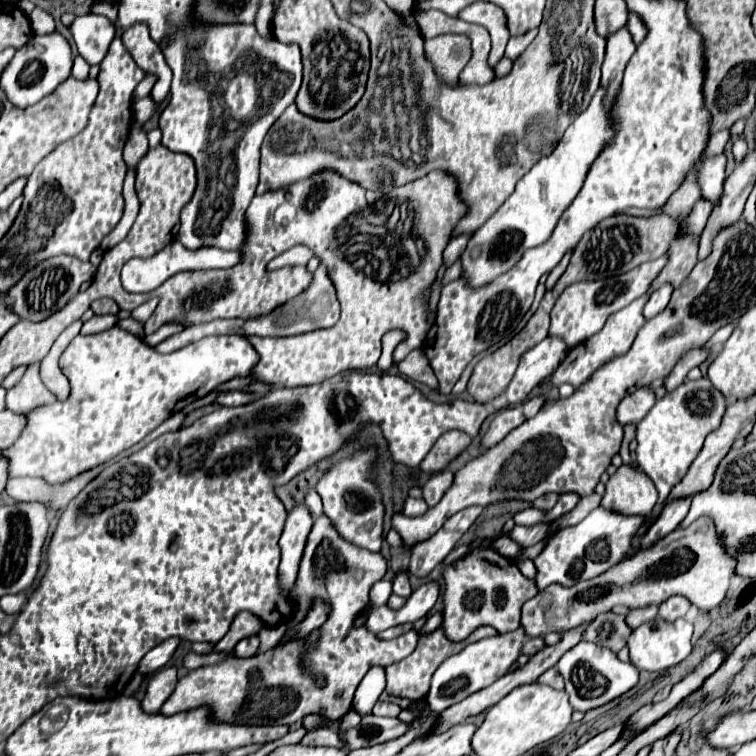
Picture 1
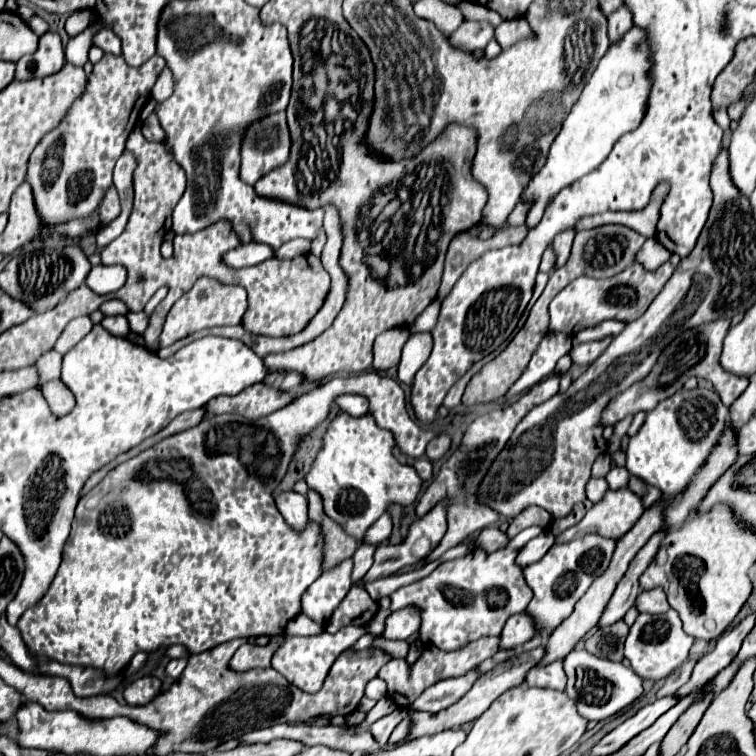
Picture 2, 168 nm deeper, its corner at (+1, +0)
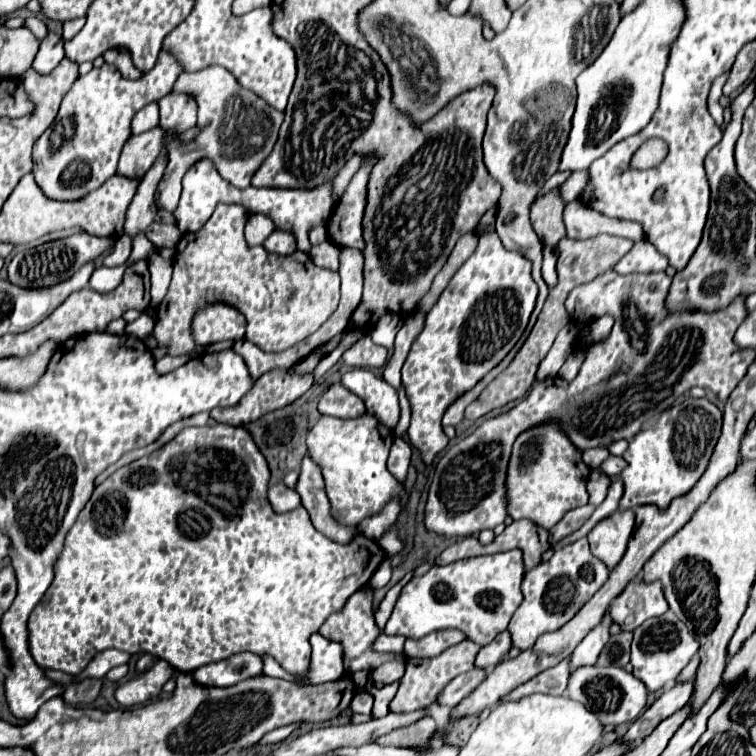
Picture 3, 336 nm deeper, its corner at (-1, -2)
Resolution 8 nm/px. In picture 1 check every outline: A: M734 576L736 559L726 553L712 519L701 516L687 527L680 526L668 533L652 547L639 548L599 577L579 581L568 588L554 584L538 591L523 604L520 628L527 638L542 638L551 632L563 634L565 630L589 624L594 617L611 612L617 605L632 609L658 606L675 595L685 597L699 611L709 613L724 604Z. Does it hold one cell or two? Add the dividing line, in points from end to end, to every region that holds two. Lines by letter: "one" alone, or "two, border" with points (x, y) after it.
A: one

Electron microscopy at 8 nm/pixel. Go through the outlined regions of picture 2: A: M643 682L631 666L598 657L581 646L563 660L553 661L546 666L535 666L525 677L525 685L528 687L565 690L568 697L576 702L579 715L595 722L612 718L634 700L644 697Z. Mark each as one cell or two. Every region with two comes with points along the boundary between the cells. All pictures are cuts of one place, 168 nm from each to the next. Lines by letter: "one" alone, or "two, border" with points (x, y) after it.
A: two, border (563, 660), (562, 667), (566, 678), (565, 689)

